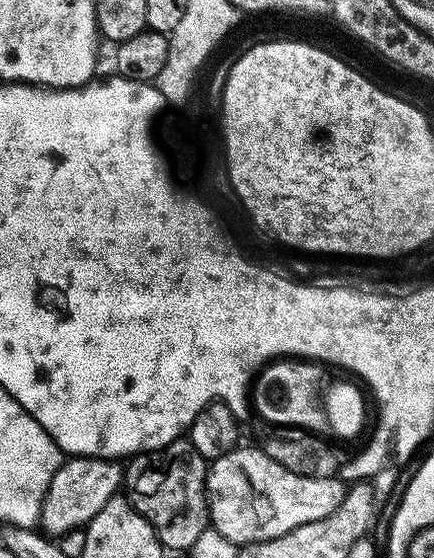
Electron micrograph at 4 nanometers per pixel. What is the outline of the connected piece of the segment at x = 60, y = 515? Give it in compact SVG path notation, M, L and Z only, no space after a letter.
M75 456L66 459L55 470L51 486L41 503L40 527L50 537L59 538L76 528L84 528L113 496L118 495L123 484L123 468L118 461L100 460L94 456Z

